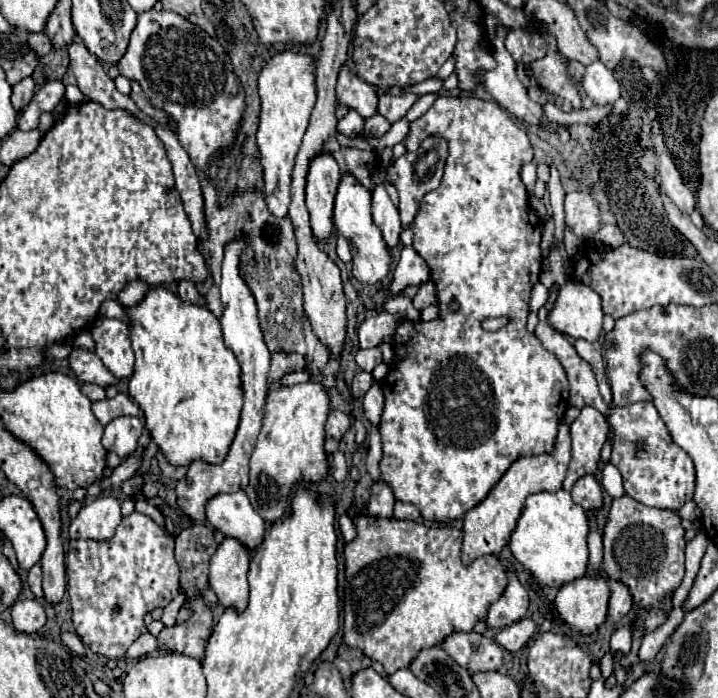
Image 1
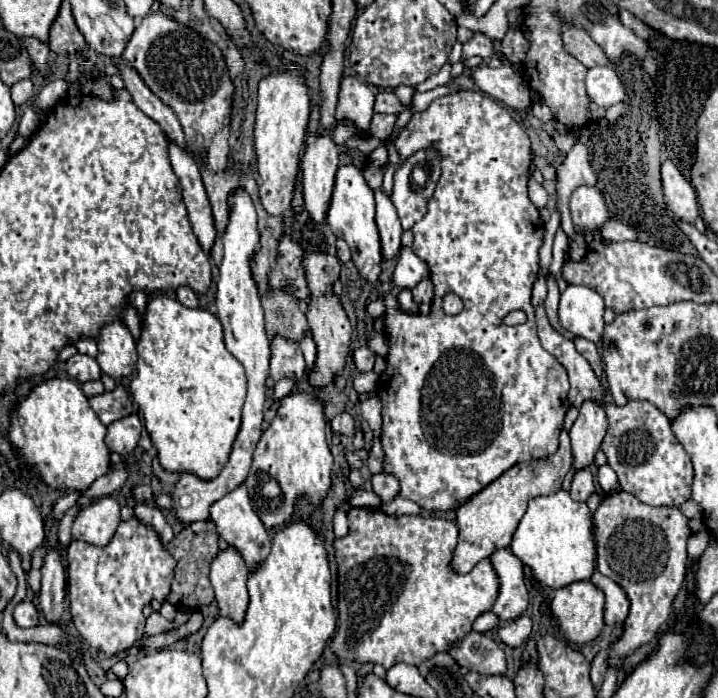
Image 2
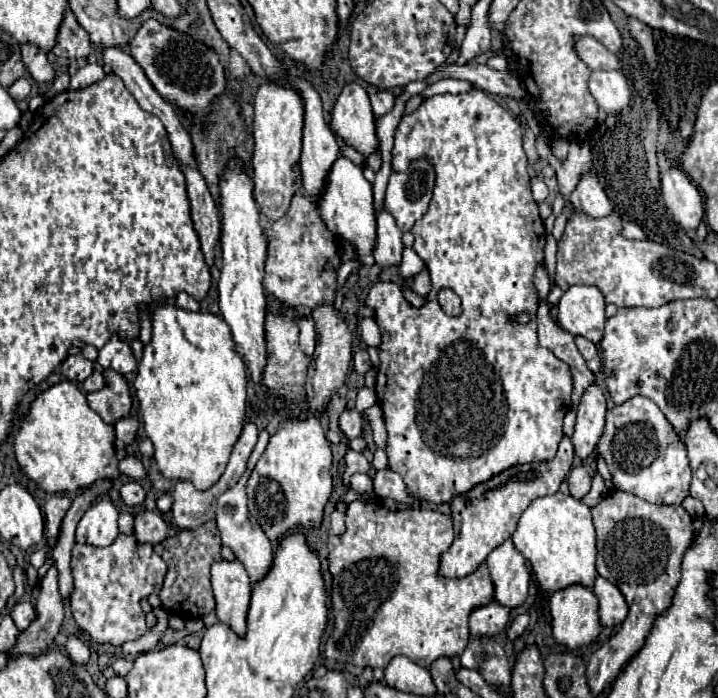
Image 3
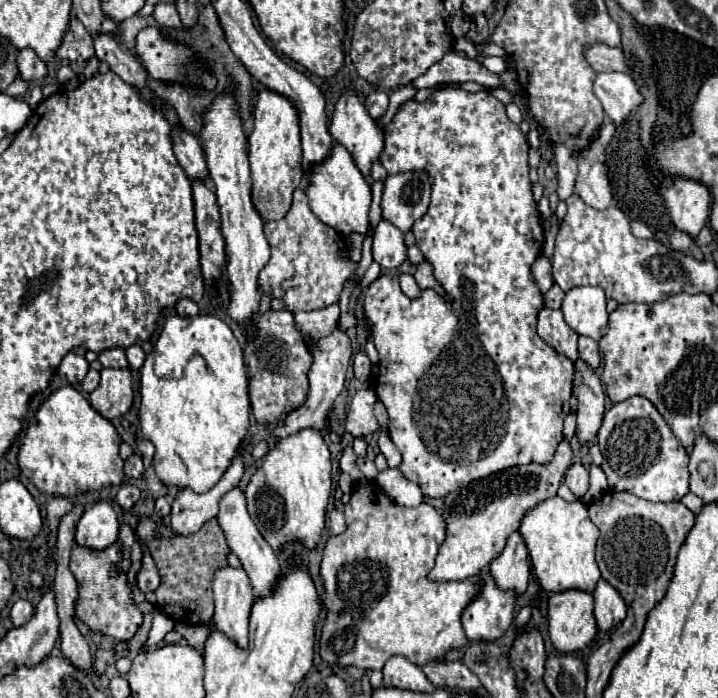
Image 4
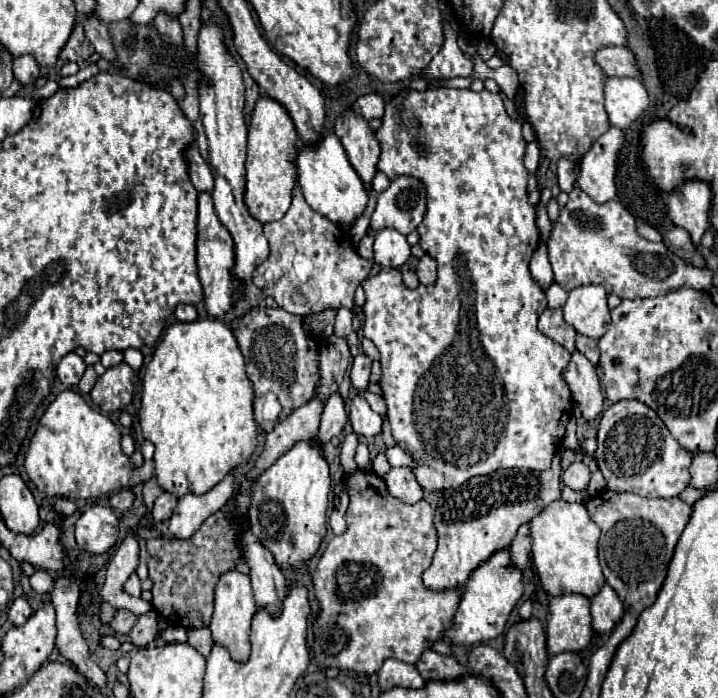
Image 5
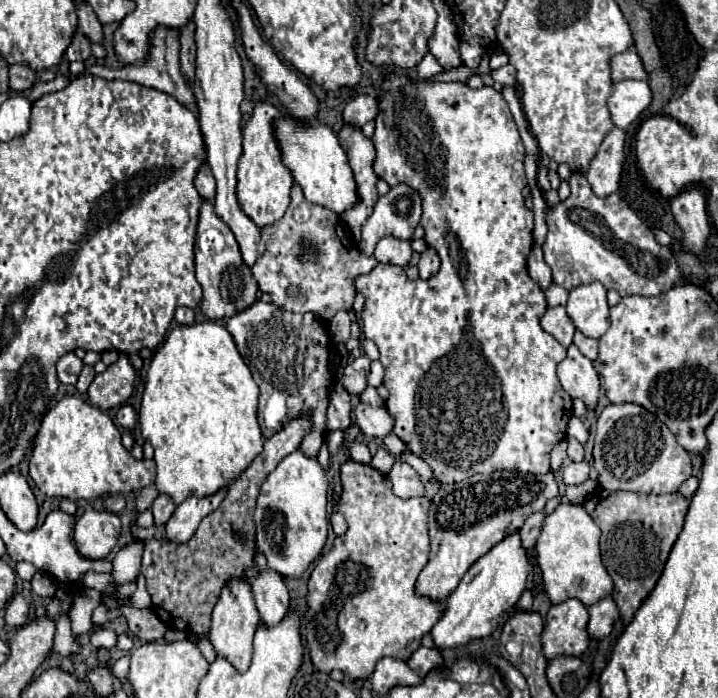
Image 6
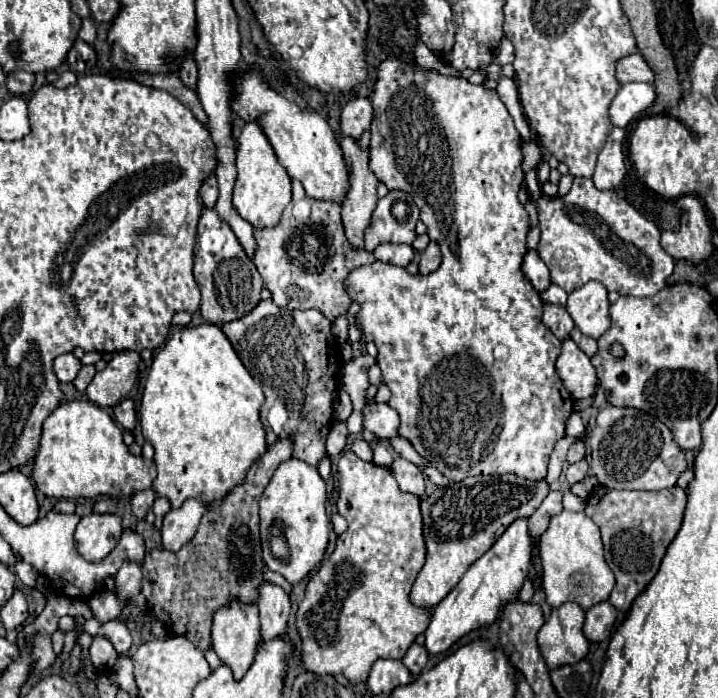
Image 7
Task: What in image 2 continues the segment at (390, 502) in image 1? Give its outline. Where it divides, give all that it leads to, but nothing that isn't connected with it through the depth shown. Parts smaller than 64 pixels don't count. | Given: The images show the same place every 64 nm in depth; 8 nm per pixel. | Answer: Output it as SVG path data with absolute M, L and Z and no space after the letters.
M380 472L380 474L376 474L376 476L372 478L372 488L374 488L374 492L382 498L382 502L390 502L390 500L394 500L394 498L398 496L398 492L400 492L400 482L398 482L396 476Z

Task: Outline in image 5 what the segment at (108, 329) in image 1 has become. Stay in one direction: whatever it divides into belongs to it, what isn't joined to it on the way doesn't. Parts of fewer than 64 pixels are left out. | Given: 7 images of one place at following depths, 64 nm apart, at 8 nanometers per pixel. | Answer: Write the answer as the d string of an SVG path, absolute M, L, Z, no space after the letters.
M110 350L110 352L104 352L104 354L100 356L100 362L104 364L104 368L116 366L116 364L120 364L122 360L124 360L124 356L122 356L122 352L118 352L118 350Z

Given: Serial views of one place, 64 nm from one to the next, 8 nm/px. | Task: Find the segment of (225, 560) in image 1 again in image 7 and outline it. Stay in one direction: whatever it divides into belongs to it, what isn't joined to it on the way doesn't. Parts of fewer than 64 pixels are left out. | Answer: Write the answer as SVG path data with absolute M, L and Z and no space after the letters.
M234 600L230 606L224 606L216 612L212 626L212 648L216 650L220 660L232 670L234 680L240 680L252 666L258 642L260 642L260 618L258 608L254 604L240 604L240 600Z

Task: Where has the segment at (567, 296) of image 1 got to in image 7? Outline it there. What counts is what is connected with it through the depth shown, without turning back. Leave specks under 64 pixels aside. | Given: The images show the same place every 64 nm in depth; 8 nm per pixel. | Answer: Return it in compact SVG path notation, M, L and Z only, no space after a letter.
M588 282L568 296L566 310L582 334L600 338L610 328L608 292L600 282Z

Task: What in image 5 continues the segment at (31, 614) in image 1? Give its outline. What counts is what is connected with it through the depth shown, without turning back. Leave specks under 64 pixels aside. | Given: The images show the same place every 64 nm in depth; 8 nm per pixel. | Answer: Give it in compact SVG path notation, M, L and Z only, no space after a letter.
M16 598L12 604L10 604L10 610L8 610L8 620L14 624L14 626L22 626L32 614L32 608L30 604L26 602L26 598Z

